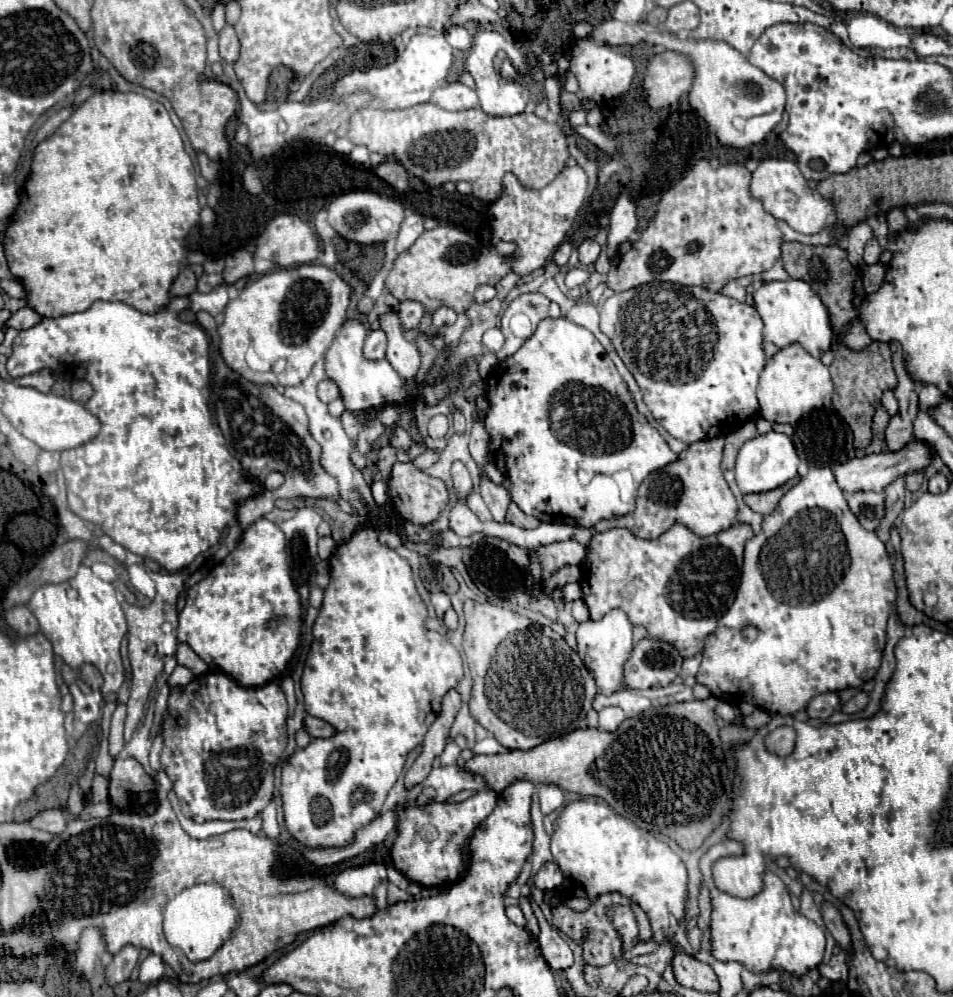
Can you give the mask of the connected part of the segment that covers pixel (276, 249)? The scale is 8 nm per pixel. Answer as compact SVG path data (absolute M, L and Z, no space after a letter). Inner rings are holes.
M279 214L267 222L257 238L255 258L271 260L283 268L309 264L321 254L313 228L299 216Z

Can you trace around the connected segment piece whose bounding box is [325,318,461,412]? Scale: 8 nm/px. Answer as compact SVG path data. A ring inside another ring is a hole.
M359 318L347 320L343 324L343 328L339 330L339 336L335 336L331 348L325 352L325 374L327 374L325 378L333 380L339 386L339 394L341 394L341 398L345 402L345 408L349 412L381 410L383 404L413 404L413 402L421 402L425 406L435 406L441 400L445 400L447 396L451 396L453 392L459 390L461 380L459 380L457 372L453 372L449 376L445 372L441 372L433 382L429 378L429 372L431 372L435 360L447 350L443 334L437 334L437 332L433 332L433 334L419 332L417 334L415 344L417 344L417 348L421 352L421 368L411 380L399 376L399 372L395 372L395 368L391 368L387 358L375 360L375 362L367 360L363 356L365 338L367 338L367 326Z

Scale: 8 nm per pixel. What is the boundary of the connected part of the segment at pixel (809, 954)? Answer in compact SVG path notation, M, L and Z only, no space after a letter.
M729 838L711 846L701 856L701 872L705 876L705 884L709 886L711 898L713 898L713 914L711 914L713 956L723 962L737 960L745 964L751 972L781 968L795 976L801 976L807 970L819 966L825 952L825 934L815 922L807 920L805 916L793 910L789 890L785 888L785 884L777 874L773 874L771 870L765 870L763 892L745 900L729 896L713 886L711 862L715 862L725 854L743 854L743 844Z

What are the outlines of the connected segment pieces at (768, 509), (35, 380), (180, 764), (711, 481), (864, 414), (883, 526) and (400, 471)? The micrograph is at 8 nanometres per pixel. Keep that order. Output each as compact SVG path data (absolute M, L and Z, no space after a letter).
M795 480L783 484L783 486L775 488L775 490L769 490L769 492L761 492L761 494L745 494L745 504L747 504L751 510L755 510L755 512L767 516L767 514L771 514L771 512L775 510L775 504L781 500L781 496L783 496L793 484L795 484Z
M41 370L41 372L35 372L35 374L19 378L19 384L21 386L31 386L31 388L35 388L39 392L49 392L51 386L55 384L55 380L57 378L49 370Z
M209 672L203 676L197 676L193 682L181 688L173 688L169 696L169 706L167 706L167 716L163 722L163 750L161 750L161 768L173 782L173 792L179 798L181 812L183 816L195 820L195 822L209 822L209 820L243 820L243 818L253 818L259 814L273 798L273 770L275 764L281 756L281 752L287 746L287 730L285 730L285 720L287 720L287 700L277 682L267 682L259 688L243 688L235 680L231 680L223 672Z
M717 436L711 440L693 442L687 452L679 454L679 460L651 472L639 486L637 506L627 516L601 520L595 530L605 532L611 528L627 528L633 536L643 540L653 540L671 528L673 524L683 524L695 536L713 536L715 532L723 532L737 524L737 500L729 490L723 472L721 472L721 456L723 456L725 438Z
M873 342L869 348L863 352L853 352L841 344L833 344L835 348L835 360L829 366L833 384L835 384L835 394L833 396L833 406L835 410L843 416L843 420L849 424L855 436L855 448L867 448L871 442L871 416L881 400L883 390L895 388L897 378L891 366L891 350L889 344L885 342Z
M897 478L893 484L889 484L885 488L887 510L885 510L885 518L881 520L879 528L875 530L879 540L883 540L883 542L889 540L889 528L895 524L897 514L903 510L903 498L905 498L905 478Z
M411 462L395 464L391 478L389 478L389 496L393 500L395 512L401 514L405 520L411 520L415 524L429 524L439 518L439 512L445 508L449 494L445 484L439 478L431 478L417 470Z

